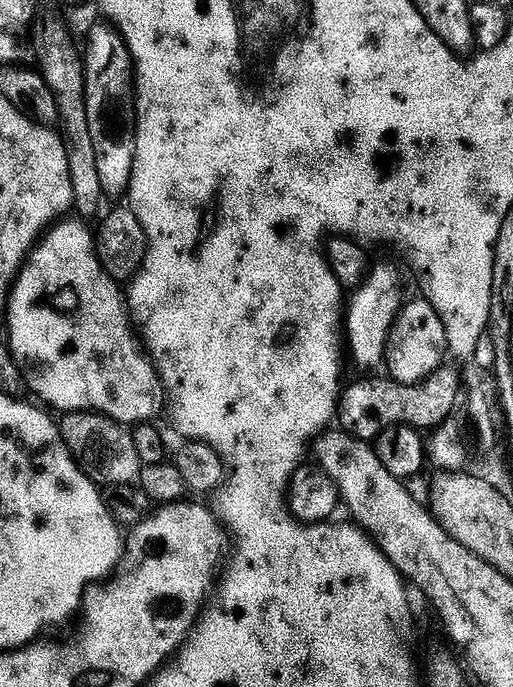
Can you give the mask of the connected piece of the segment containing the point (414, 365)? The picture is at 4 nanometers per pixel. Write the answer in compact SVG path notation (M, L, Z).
M417 298L403 305L399 314L396 315L395 322L392 323L392 329L388 334L388 341L384 347L383 367L388 368L387 375L398 381L399 384L421 384L430 374L434 374L445 363L444 356L448 352L448 339L442 318L434 306L423 298Z

